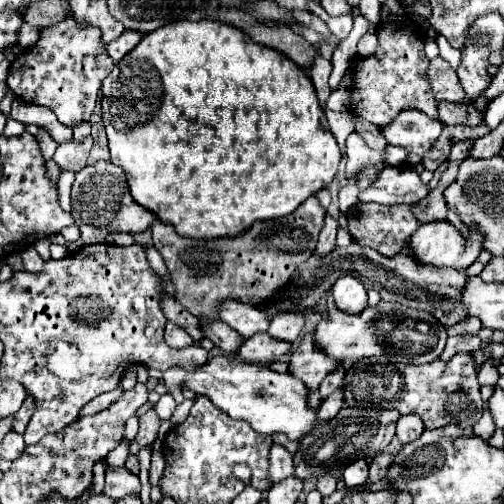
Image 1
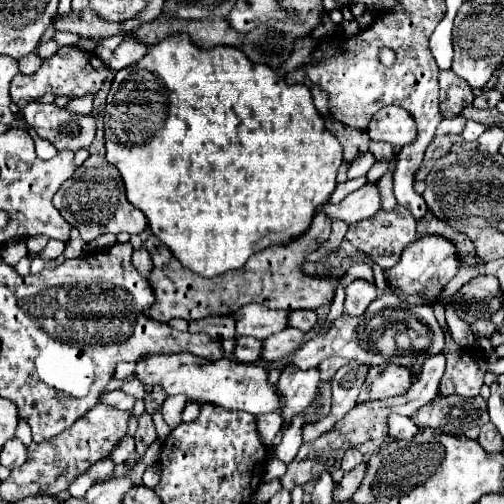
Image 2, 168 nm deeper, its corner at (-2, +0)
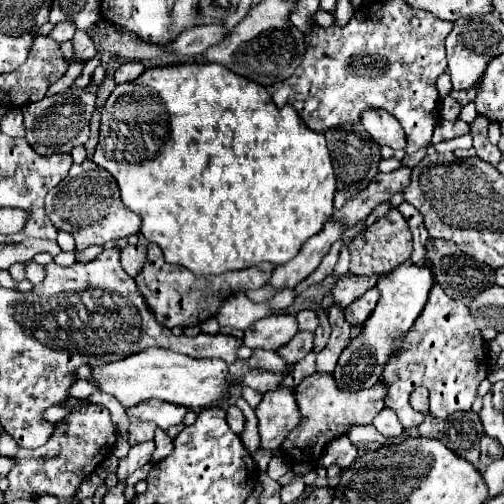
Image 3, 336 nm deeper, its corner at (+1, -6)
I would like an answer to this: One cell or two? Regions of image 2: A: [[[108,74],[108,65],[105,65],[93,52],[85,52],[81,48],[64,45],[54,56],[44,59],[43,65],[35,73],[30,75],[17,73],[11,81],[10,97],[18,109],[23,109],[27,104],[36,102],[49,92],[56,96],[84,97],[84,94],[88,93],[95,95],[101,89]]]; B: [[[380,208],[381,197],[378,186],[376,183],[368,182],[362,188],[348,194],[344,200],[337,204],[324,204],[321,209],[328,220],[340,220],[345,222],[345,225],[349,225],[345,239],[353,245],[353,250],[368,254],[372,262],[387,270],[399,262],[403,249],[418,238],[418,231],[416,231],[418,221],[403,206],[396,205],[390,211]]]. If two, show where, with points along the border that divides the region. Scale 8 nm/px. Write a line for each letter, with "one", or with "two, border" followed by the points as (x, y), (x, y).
A: one
B: two, border (380, 210), (364, 218), (349, 226)

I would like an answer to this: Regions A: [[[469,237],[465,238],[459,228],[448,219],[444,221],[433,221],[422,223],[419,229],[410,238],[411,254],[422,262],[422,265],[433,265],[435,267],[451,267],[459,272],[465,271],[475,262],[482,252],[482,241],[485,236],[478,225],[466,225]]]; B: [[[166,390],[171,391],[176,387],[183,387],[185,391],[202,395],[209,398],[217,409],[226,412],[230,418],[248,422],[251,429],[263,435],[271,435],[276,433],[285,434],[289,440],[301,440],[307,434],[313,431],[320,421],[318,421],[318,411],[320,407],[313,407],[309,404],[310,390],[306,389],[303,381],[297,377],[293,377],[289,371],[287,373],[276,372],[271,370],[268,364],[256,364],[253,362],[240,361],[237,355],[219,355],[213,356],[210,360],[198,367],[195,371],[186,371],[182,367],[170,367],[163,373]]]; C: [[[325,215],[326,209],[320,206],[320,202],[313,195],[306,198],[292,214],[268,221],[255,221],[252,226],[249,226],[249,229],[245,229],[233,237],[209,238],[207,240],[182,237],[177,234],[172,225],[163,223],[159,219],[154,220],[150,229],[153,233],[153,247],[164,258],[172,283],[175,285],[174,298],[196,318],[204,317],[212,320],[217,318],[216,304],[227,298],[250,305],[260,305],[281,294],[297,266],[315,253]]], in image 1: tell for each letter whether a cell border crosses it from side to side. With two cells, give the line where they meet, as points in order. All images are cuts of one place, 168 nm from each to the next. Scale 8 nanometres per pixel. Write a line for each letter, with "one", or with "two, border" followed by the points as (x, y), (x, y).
A: one
B: one
C: one

